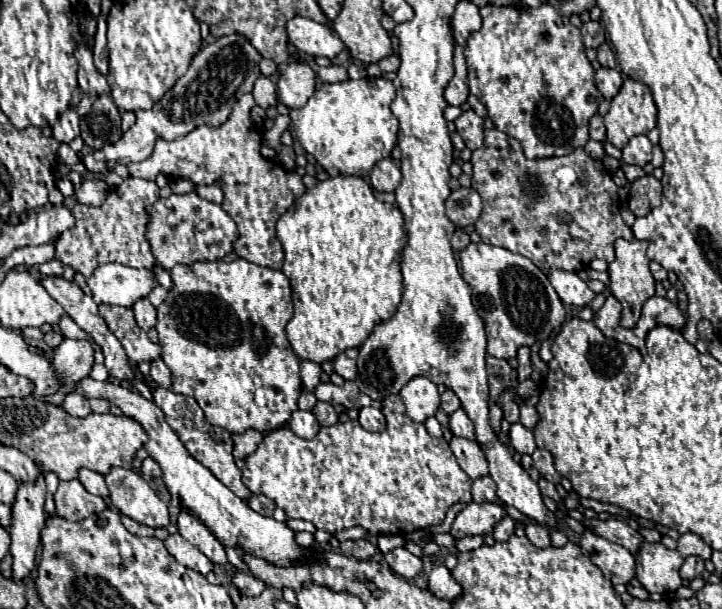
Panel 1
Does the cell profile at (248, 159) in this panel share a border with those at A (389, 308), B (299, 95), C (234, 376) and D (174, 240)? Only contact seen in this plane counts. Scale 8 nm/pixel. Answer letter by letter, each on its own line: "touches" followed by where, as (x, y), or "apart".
A: touches (275, 228)
B: apart
C: touches (260, 264)
D: touches (235, 224)

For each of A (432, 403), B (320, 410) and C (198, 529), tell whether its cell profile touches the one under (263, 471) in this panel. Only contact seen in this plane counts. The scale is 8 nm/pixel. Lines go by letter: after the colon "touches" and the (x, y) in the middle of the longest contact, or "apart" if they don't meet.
A: touches (406, 412)
B: touches (330, 424)
C: apart

